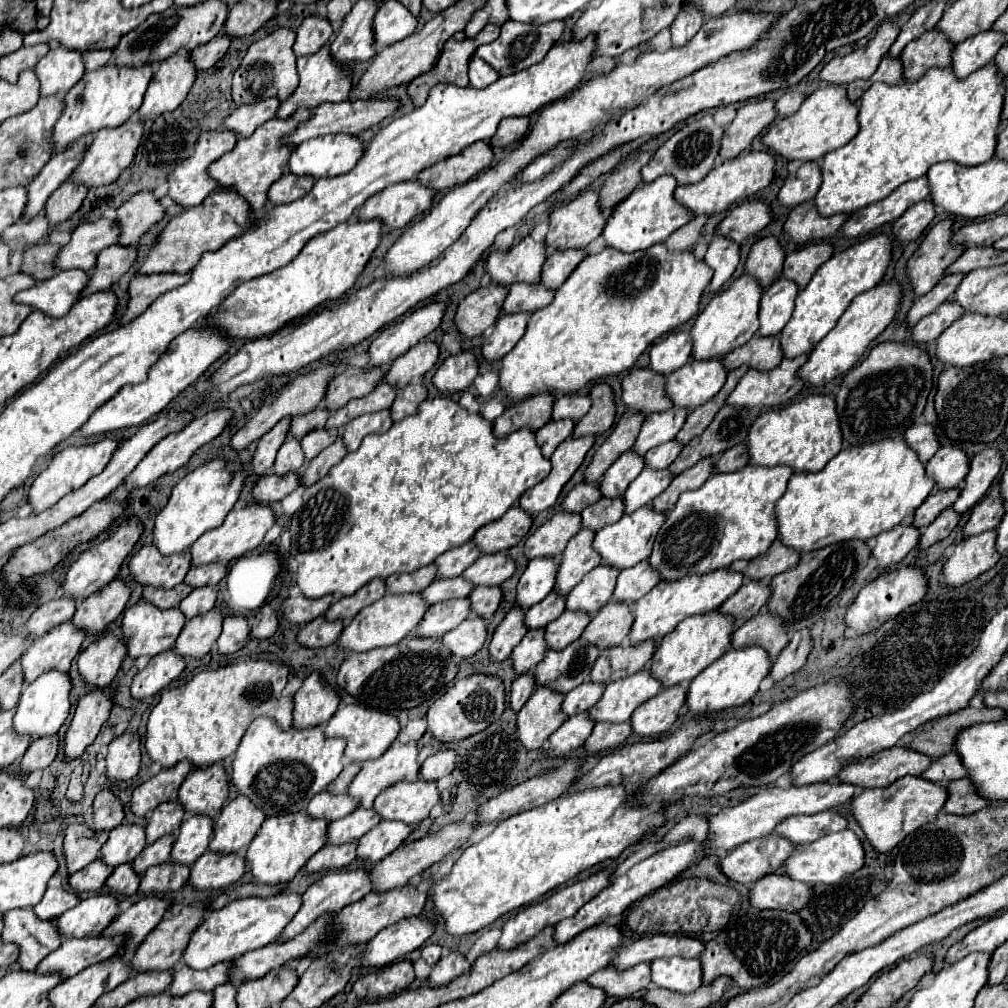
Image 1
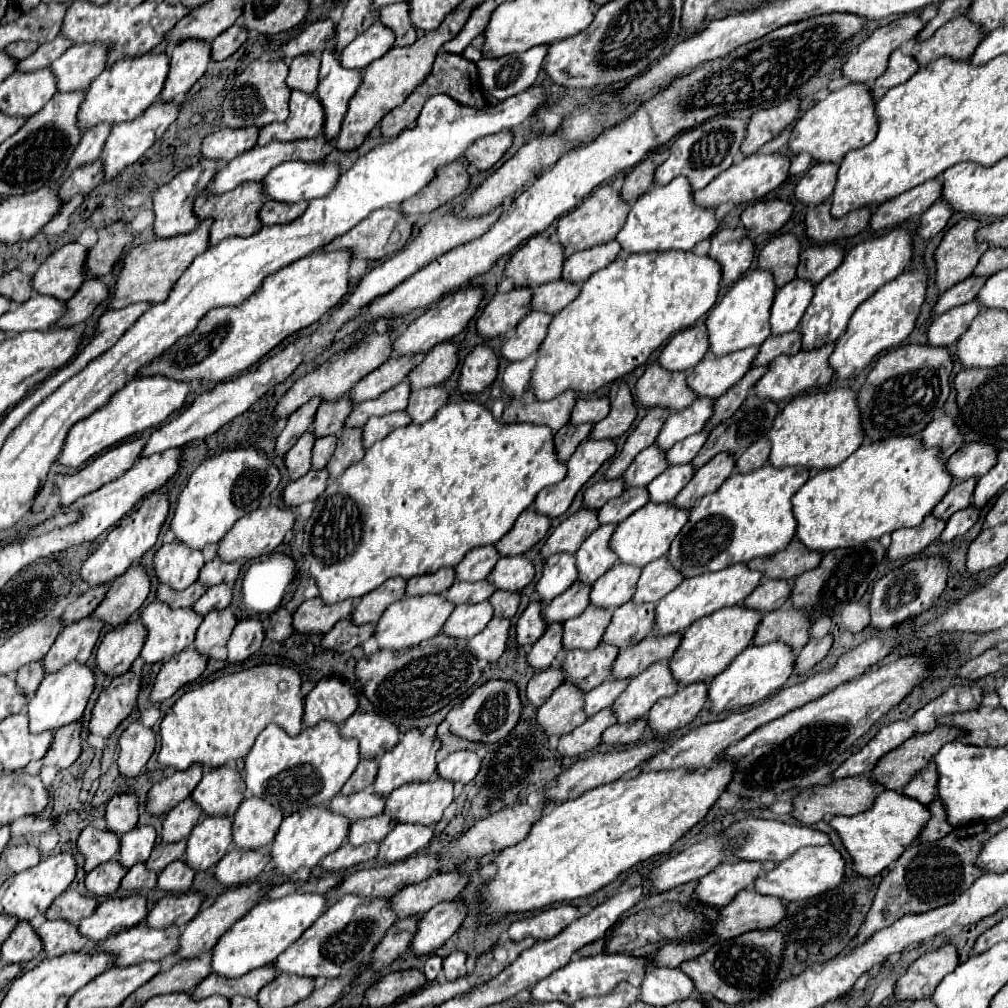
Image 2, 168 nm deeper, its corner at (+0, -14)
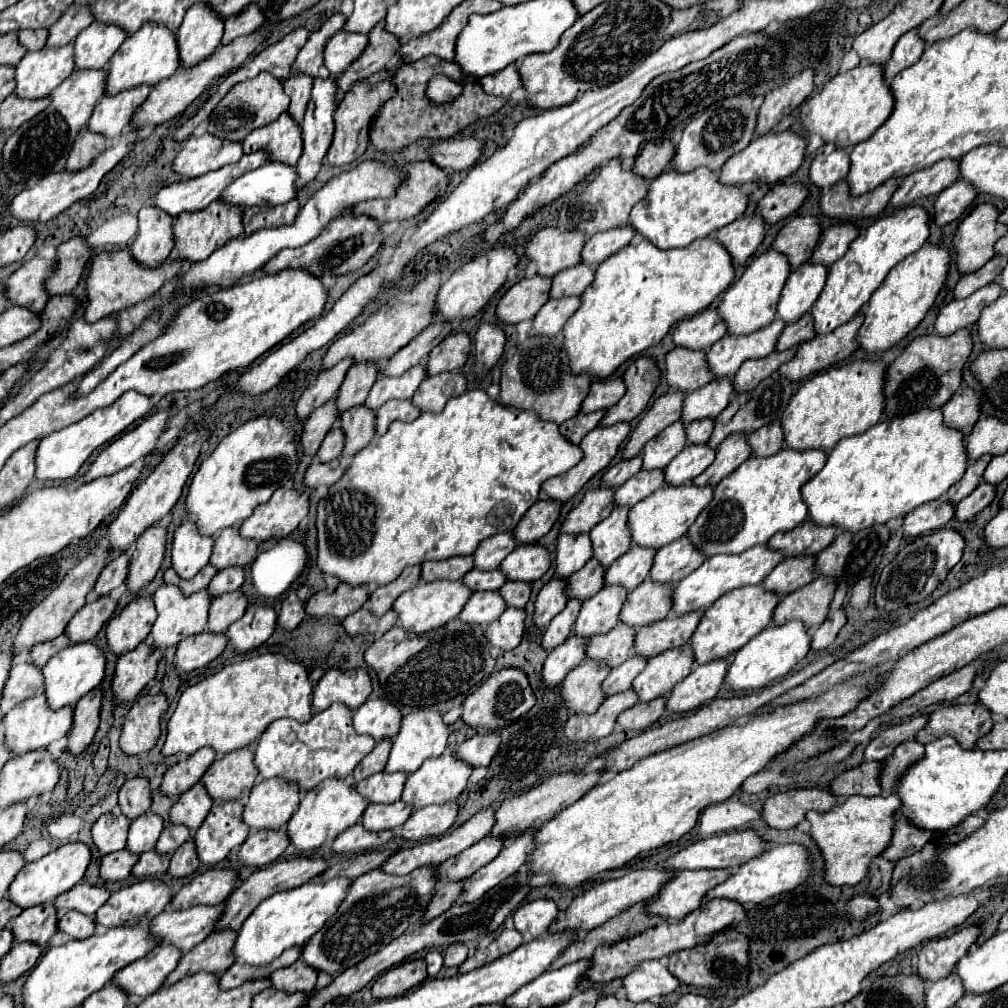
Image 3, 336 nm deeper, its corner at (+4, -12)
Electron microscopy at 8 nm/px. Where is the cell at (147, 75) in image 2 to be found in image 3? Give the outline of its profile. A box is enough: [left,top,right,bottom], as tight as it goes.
[104,23,178,97]

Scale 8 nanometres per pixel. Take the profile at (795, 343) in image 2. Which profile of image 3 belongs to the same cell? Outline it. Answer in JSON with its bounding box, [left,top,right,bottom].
[776,313,816,351]

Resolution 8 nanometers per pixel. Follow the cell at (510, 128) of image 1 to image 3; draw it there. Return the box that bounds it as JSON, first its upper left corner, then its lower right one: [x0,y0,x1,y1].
[432,137,484,171]

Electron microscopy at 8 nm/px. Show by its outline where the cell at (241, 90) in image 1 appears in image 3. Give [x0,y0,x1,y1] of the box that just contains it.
[208,71,288,141]

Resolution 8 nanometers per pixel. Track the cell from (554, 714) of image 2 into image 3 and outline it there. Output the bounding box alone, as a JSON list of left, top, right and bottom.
[558,661,610,713]

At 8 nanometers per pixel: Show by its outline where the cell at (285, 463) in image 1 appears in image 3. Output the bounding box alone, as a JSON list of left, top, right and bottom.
[300,399,338,455]

